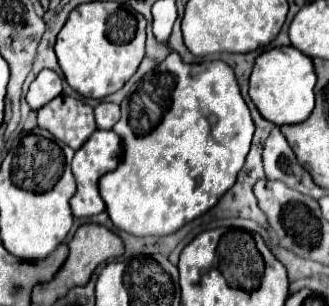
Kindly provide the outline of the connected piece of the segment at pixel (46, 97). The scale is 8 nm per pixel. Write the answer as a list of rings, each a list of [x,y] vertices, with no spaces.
[[[43,69],[35,81],[29,85],[29,93],[27,93],[27,103],[31,109],[41,109],[43,105],[47,105],[51,99],[55,99],[61,93],[61,77],[51,71],[51,69]]]

